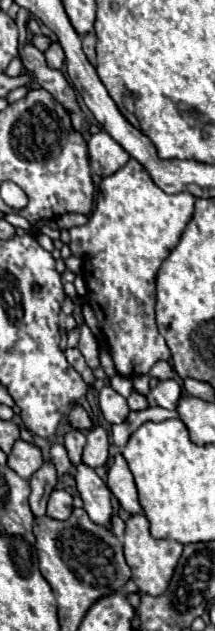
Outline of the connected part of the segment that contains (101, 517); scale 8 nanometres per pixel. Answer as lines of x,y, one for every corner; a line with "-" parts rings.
84,463
76,467
76,487
84,501
84,511
96,525
112,527
112,493
106,483
96,475
94,469
86,467

